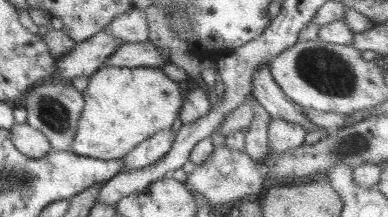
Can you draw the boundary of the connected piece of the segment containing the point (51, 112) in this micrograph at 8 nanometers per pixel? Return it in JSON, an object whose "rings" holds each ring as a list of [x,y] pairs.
{"rings":[[[46,80],[46,83],[40,82],[25,94],[24,100],[27,110],[27,123],[40,130],[46,136],[48,142],[57,151],[68,151],[72,148],[76,131],[78,131],[79,118],[83,111],[85,100],[83,93],[76,91],[70,80]]]}

